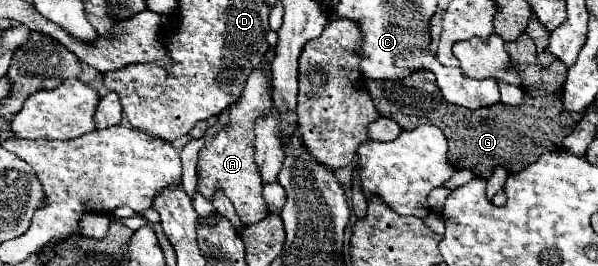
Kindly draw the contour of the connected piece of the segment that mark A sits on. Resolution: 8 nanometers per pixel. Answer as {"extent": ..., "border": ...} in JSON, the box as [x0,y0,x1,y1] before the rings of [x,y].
{"extent":[198,69,273,225],"border":[[[254,69],[246,81],[242,97],[230,107],[230,123],[222,129],[202,151],[198,157],[198,191],[204,197],[212,197],[214,189],[224,189],[226,197],[232,201],[240,221],[244,225],[258,223],[268,215],[268,207],[262,199],[262,181],[258,177],[258,167],[254,161],[254,125],[258,117],[266,115],[273,106],[272,97],[268,93],[270,79],[262,73],[262,69]]]}

